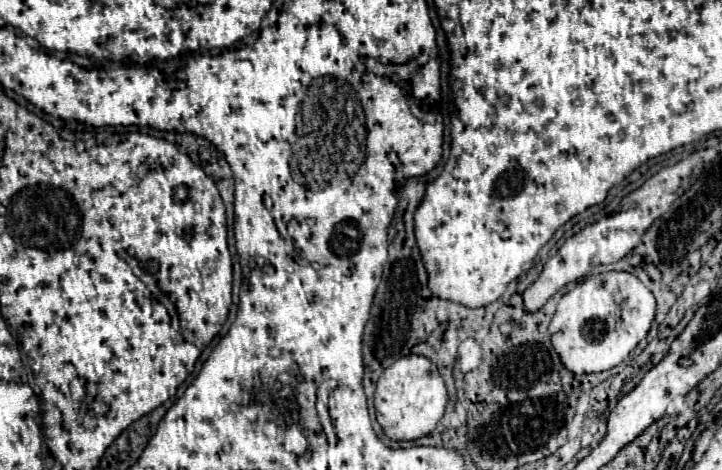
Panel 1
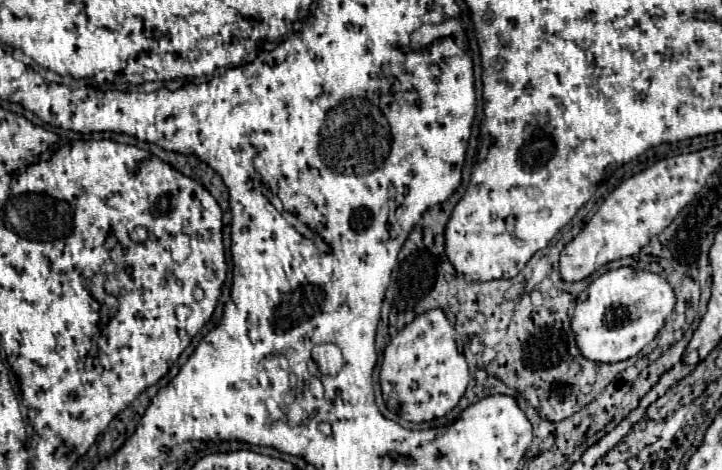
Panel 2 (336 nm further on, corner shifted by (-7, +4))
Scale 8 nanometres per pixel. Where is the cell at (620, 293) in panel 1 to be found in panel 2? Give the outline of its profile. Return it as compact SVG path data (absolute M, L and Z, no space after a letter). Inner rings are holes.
M619 267L599 275L579 297L571 327L579 351L597 363L617 363L647 347L673 313L675 291L661 275Z

